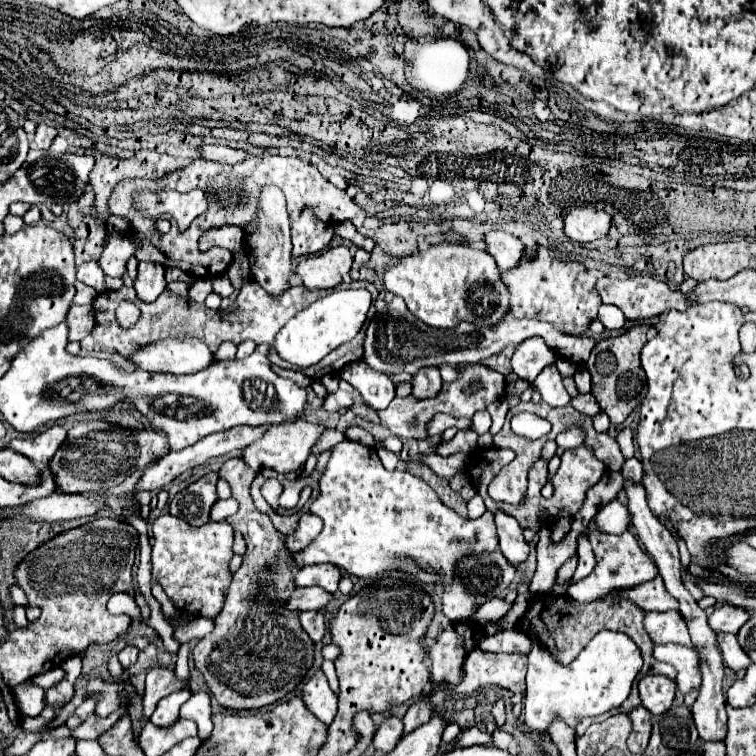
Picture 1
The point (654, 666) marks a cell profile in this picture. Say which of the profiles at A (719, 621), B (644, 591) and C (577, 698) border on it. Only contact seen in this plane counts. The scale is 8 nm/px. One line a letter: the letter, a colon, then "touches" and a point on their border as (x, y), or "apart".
A: apart
B: touches (631, 600)
C: touches (588, 643)

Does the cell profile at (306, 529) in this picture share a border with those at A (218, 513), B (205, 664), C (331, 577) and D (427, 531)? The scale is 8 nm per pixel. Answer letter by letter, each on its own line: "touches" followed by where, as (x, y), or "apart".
A: apart
B: touches (286, 546)
C: apart
D: touches (316, 536)

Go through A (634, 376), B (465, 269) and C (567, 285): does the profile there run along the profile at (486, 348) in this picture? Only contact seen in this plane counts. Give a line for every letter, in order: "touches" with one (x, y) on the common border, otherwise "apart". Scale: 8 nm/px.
A: touches (589, 354)
B: touches (439, 327)
C: touches (545, 322)

